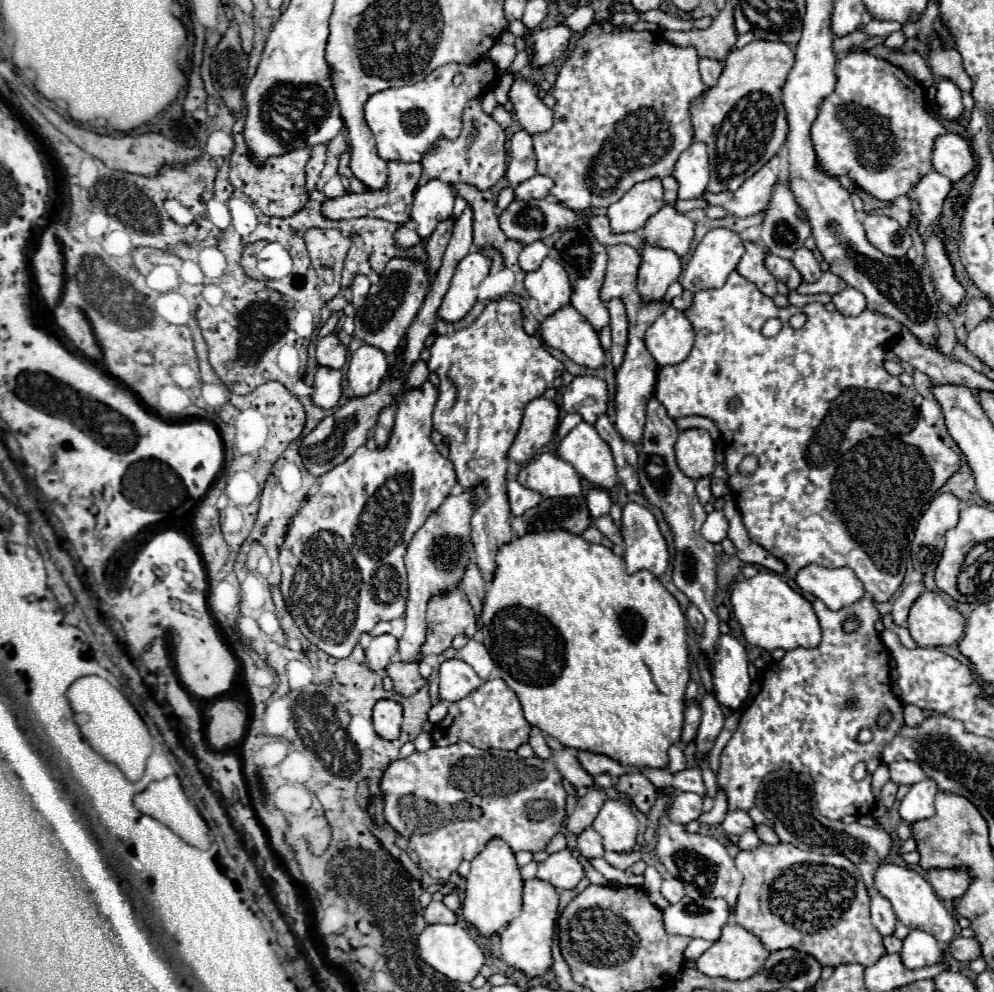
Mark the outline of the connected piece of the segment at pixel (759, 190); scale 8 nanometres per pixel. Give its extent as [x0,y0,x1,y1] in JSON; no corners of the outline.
[703,155,781,217]

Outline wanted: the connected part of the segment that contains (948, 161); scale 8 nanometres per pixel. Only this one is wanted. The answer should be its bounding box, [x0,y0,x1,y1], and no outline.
[933,133,975,181]

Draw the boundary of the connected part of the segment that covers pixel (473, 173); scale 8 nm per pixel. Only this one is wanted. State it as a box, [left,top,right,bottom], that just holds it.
[421,99,505,189]

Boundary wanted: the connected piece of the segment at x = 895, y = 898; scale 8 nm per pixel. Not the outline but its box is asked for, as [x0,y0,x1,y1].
[873,863,955,943]

